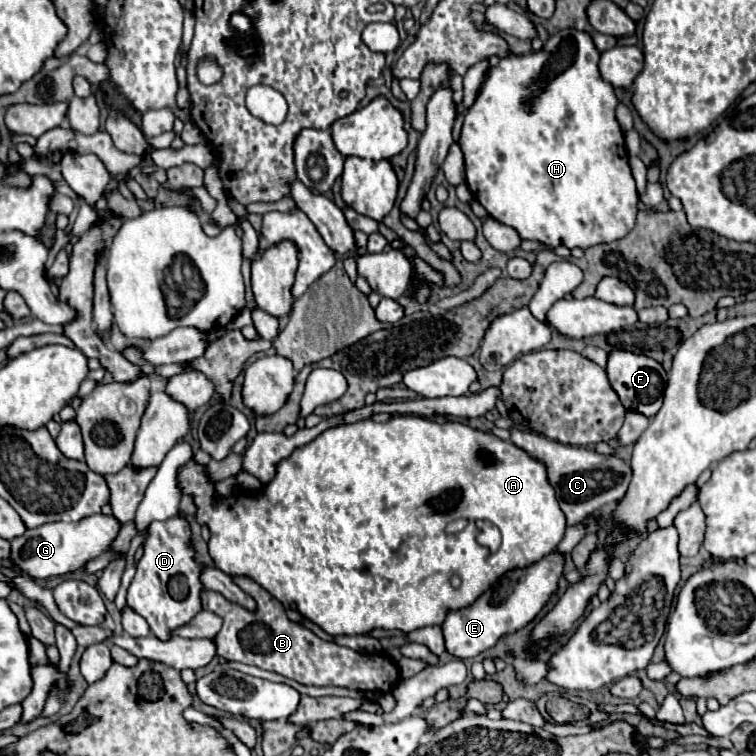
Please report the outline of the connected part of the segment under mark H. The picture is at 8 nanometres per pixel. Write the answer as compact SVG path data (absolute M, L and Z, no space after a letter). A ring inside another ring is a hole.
M565 29L553 37L549 37L543 45L541 51L537 53L525 53L525 55L509 55L501 59L495 67L487 69L483 83L477 91L477 97L473 105L465 113L461 137L459 137L459 147L463 151L463 161L465 161L465 181L473 193L473 197L487 209L487 213L497 219L503 225L513 227L521 239L533 239L539 241L551 249L565 245L569 249L579 247L579 249L589 249L599 243L611 243L621 237L625 237L633 225L635 225L635 215L637 215L637 203L639 203L639 193L635 189L635 181L629 169L629 157L625 149L625 137L621 131L621 125L617 121L615 109L617 109L617 97L615 89L605 83L599 75L597 69L599 63L599 51L593 45L593 39L587 33L581 33L577 29Z

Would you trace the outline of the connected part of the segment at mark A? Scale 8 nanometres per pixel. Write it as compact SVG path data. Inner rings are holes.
M393 415L385 423L375 423L371 419L363 419L361 423L347 423L341 427L329 427L329 431L323 431L307 443L305 447L297 447L289 457L285 457L277 465L275 477L259 491L257 497L251 497L255 493L251 491L237 491L229 497L217 497L215 499L215 483L211 481L211 471L207 465L197 463L191 459L185 467L179 471L179 487L183 495L189 495L197 507L195 519L199 525L207 525L211 531L209 539L209 555L215 561L215 565L225 571L229 577L249 577L255 583L259 583L263 589L267 589L277 601L287 605L287 601L293 601L297 605L297 611L309 619L311 623L319 625L329 635L363 635L373 629L401 629L401 631L415 631L427 625L441 625L445 619L445 613L449 609L461 609L471 605L485 589L489 589L491 583L495 583L503 573L515 567L527 567L547 553L551 553L557 543L561 543L567 519L557 503L557 495L553 485L547 477L547 467L533 459L527 451L521 451L521 447L513 445L511 441L503 441L495 437L493 433L485 433L479 429L473 429L463 423L447 421L447 423L435 423L425 417L417 415ZM485 519L499 527L503 535L501 549L497 553L489 553L479 543L475 543L475 521ZM451 575L461 577L461 587L455 589L451 585Z

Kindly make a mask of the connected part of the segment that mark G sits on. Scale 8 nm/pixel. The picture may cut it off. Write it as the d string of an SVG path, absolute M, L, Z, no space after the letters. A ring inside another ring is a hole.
M89 515L77 523L45 523L37 529L27 529L21 537L11 541L11 567L25 571L33 579L63 577L83 569L83 565L107 551L119 535L121 523L115 515Z

